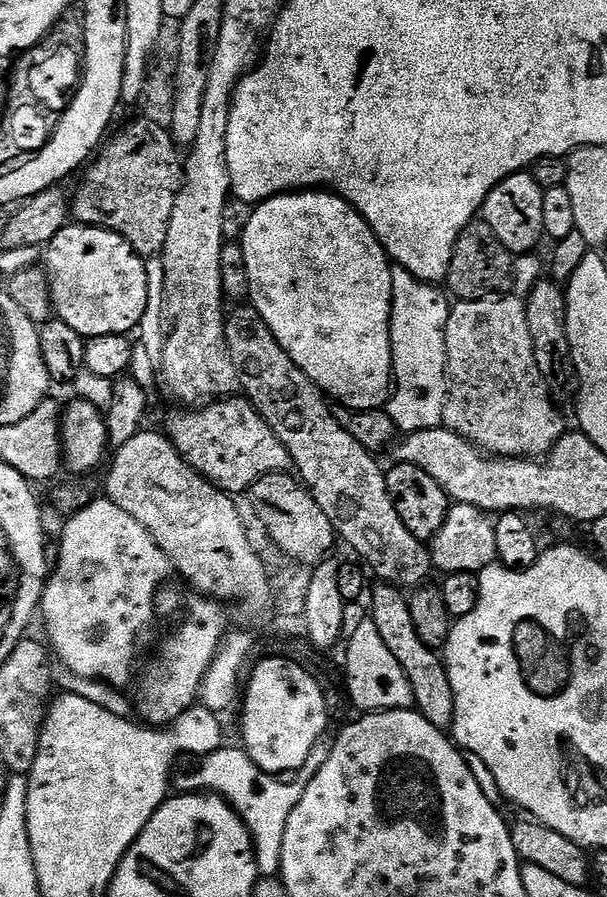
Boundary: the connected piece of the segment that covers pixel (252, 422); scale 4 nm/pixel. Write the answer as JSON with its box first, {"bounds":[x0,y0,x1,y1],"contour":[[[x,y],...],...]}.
{"bounds":[166,398,292,494],"contour":[[[225,398],[195,410],[180,410],[168,416],[166,435],[184,455],[184,461],[216,488],[229,494],[247,493],[258,478],[271,472],[288,472],[292,459],[286,446],[244,398]]]}

